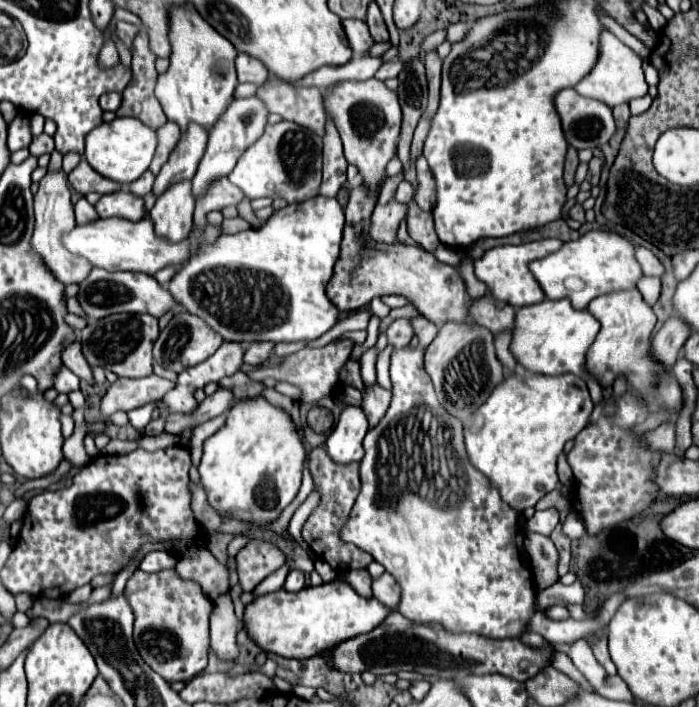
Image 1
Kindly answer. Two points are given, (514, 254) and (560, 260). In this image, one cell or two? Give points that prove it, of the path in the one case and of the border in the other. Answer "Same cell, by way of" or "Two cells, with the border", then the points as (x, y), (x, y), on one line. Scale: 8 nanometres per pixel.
Two cells, with the border (535, 277), (529, 265), (537, 259), (542, 259), (547, 257), (547, 255), (551, 255), (551, 253), (555, 253), (555, 251), (559, 251), (564, 243)

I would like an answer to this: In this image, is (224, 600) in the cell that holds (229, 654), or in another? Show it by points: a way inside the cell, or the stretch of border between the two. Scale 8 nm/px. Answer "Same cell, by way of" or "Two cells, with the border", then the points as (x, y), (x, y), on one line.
Same cell, by way of (227, 627)

